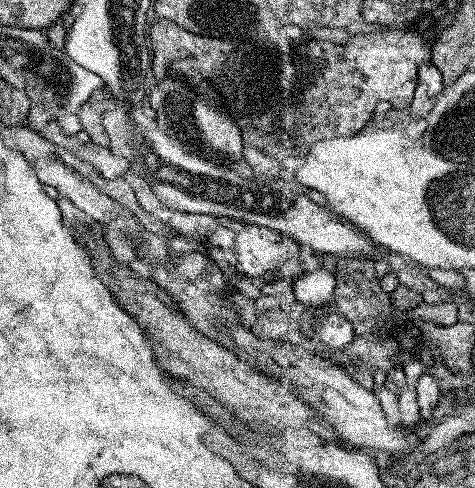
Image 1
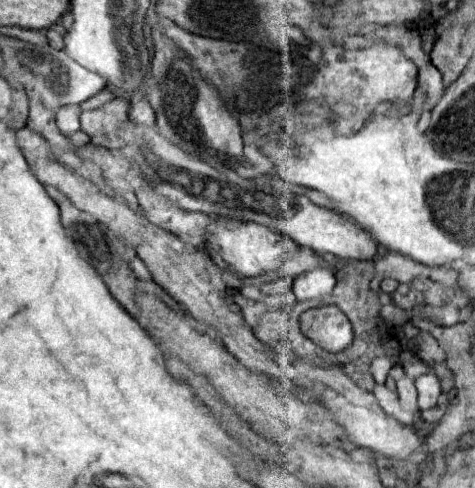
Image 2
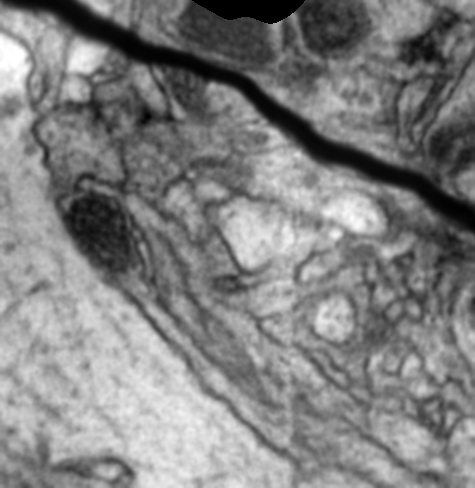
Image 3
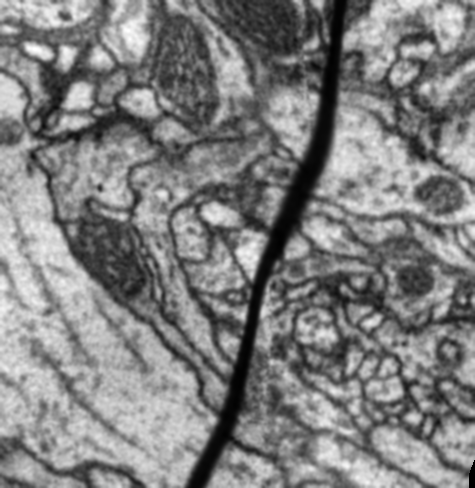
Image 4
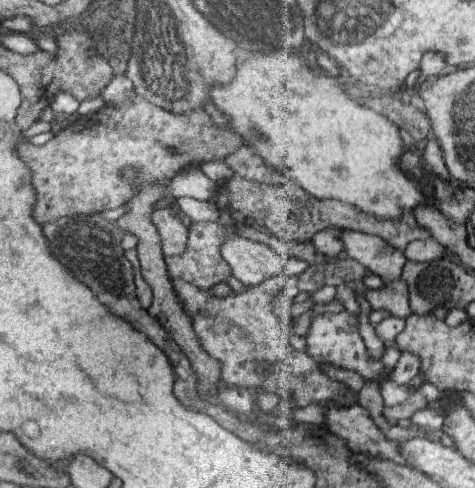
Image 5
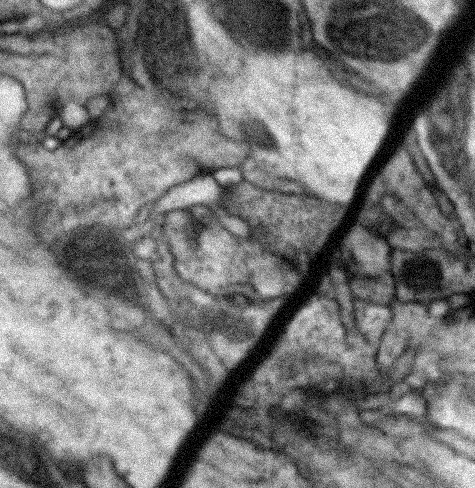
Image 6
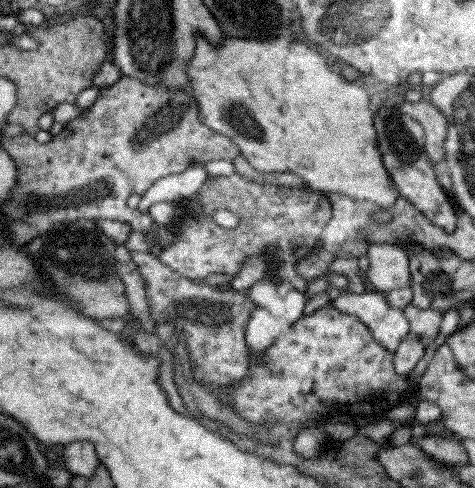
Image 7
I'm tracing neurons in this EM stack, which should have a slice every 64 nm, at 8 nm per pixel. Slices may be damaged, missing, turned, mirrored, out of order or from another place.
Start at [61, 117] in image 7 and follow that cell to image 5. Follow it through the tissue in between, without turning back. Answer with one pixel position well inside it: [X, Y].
[65, 103]

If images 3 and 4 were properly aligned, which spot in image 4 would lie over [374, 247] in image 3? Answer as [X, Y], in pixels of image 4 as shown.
[343, 263]

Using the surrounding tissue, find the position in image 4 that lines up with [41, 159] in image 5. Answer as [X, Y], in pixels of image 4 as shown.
[53, 162]

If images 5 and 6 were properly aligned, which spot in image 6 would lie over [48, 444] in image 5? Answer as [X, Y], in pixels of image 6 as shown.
[62, 454]

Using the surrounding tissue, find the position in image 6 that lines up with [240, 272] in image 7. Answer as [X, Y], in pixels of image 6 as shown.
[257, 283]

